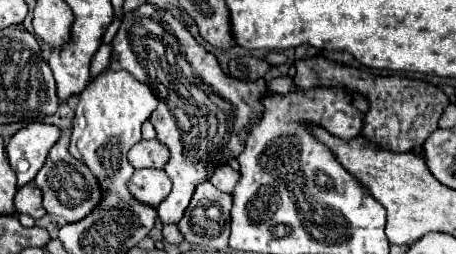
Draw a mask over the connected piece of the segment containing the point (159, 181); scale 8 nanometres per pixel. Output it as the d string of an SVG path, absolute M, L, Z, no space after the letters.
M135 169L129 191L137 201L157 207L171 191L171 181L163 169Z

